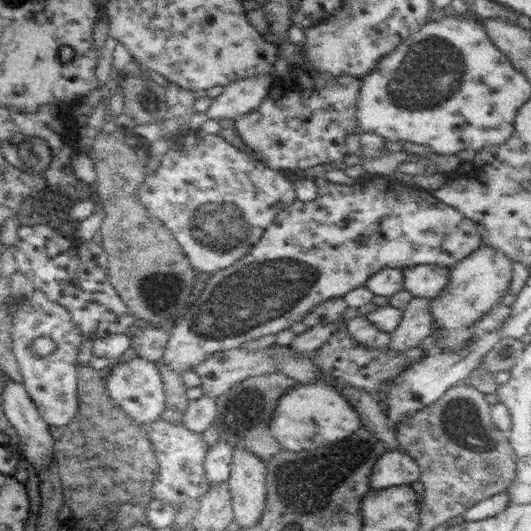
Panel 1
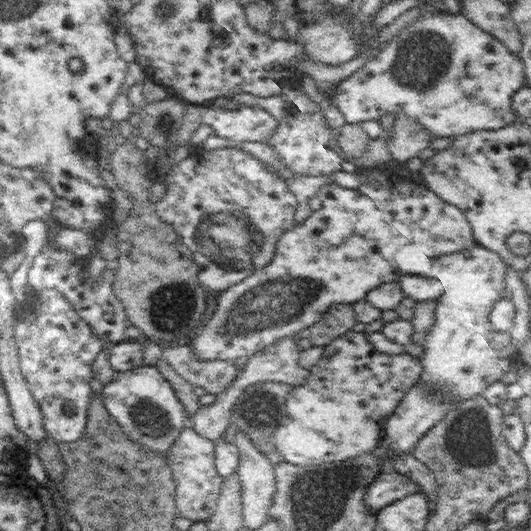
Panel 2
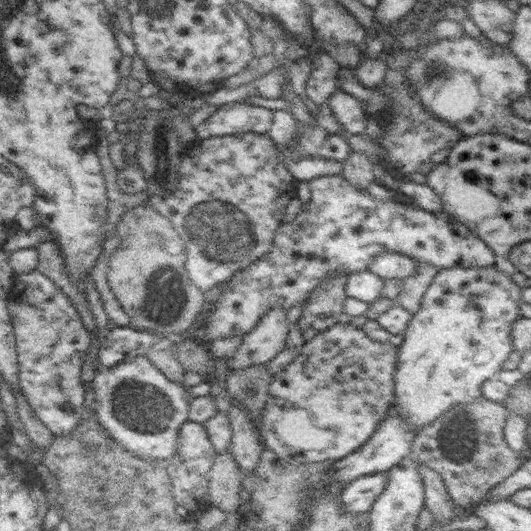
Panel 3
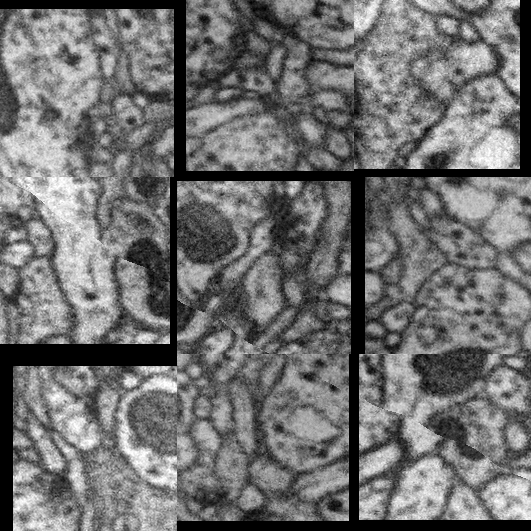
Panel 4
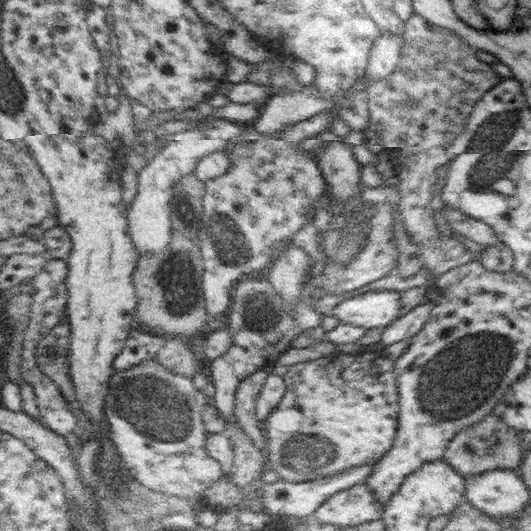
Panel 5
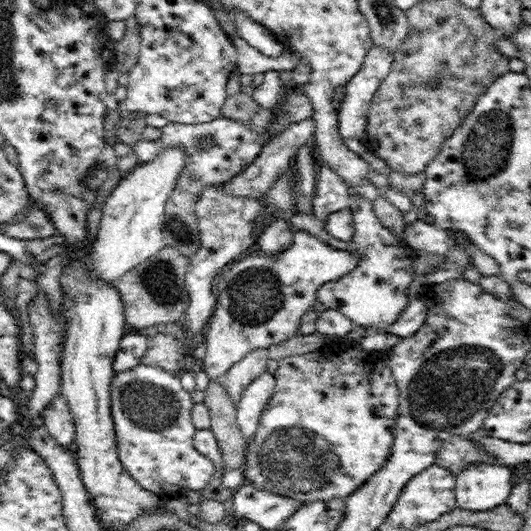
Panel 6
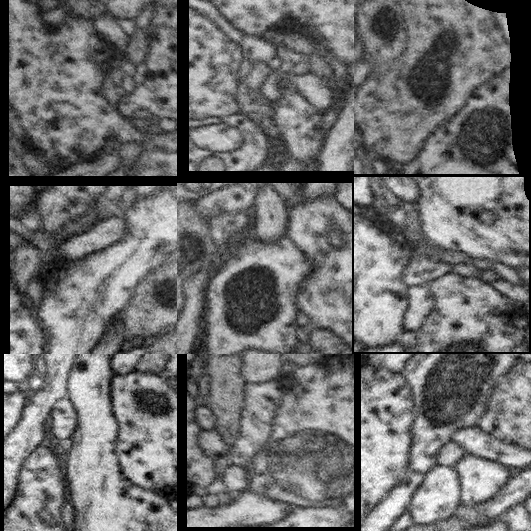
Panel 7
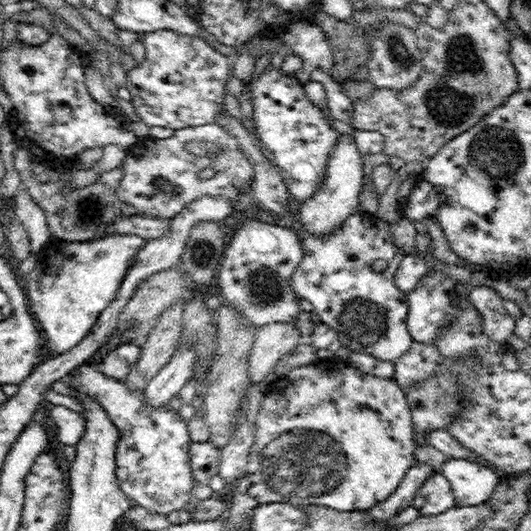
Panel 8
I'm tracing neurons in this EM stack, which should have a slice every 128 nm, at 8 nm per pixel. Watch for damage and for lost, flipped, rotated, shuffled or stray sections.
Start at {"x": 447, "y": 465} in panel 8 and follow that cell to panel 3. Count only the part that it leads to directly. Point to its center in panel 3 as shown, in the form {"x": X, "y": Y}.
{"x": 516, "y": 528}

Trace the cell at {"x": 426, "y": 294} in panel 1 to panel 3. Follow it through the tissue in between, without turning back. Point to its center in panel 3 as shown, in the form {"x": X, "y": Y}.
{"x": 389, "y": 265}

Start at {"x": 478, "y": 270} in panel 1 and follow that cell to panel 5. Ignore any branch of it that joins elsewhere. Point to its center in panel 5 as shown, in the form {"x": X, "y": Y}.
{"x": 460, "y": 362}

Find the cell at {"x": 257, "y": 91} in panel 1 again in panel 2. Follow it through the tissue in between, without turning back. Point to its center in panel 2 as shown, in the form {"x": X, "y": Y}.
{"x": 248, "y": 124}

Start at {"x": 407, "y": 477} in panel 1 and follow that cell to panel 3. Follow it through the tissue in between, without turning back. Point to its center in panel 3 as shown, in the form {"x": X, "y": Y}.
{"x": 358, "y": 497}

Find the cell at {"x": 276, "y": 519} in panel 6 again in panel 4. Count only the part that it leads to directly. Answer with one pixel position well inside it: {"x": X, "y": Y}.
{"x": 311, "y": 488}

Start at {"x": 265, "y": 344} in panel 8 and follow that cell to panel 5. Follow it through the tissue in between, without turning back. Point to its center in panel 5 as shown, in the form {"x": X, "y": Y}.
{"x": 246, "y": 396}

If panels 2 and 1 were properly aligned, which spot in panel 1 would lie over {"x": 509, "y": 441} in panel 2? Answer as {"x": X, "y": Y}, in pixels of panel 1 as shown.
{"x": 500, "y": 429}

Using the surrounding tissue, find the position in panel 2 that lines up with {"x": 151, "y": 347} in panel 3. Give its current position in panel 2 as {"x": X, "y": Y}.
{"x": 160, "y": 359}

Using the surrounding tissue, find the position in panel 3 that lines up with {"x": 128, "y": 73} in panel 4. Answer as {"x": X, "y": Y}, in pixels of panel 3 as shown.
{"x": 143, "y": 70}

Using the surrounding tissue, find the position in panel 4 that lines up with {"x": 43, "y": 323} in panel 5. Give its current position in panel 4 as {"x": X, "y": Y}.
{"x": 39, "y": 319}

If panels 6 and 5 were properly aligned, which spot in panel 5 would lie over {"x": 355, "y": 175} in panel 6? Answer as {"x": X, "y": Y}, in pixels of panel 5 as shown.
{"x": 370, "y": 183}

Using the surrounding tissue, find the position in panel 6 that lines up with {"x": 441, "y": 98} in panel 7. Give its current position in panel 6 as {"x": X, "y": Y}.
{"x": 447, "y": 108}

